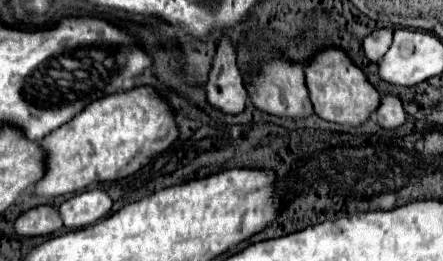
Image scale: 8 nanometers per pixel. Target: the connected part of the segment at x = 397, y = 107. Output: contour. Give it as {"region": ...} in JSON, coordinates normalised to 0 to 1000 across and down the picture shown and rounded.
{"region":[[[867,364],[858,402],[849,410],[849,456],[862,487],[871,494],[885,494],[885,487],[898,487],[912,471],[916,456],[916,433],[907,418],[907,387],[894,372],[894,364]]]}

